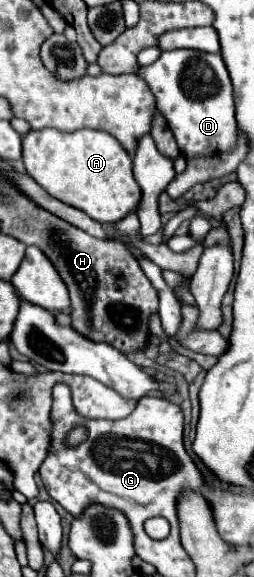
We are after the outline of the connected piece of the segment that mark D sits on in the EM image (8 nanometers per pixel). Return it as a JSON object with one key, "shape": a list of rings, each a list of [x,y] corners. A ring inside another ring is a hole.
{"shape":[[[174,49],[174,51],[162,51],[160,59],[154,61],[148,67],[138,67],[136,71],[150,87],[150,91],[156,97],[158,111],[168,123],[168,129],[172,131],[180,155],[184,159],[194,157],[210,157],[212,153],[222,155],[224,151],[232,151],[238,143],[238,125],[234,119],[234,97],[232,97],[232,83],[226,71],[226,65],[218,53],[204,53],[204,51],[192,51],[192,49]]]}

